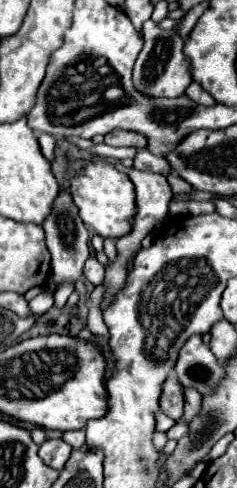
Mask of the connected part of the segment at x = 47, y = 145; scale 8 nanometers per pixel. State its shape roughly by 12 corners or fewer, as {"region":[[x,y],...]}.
{"region":[[49,134],[38,138],[42,154],[49,160],[55,158],[56,141]]}

